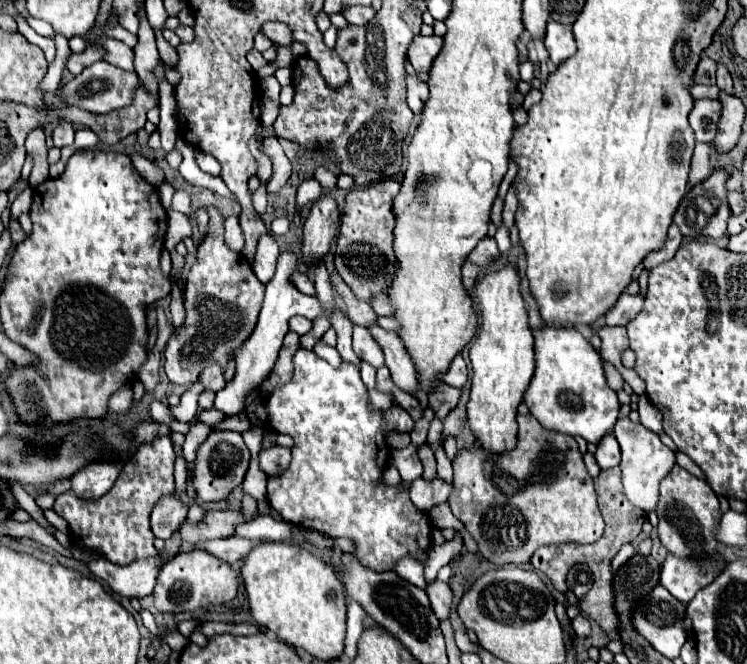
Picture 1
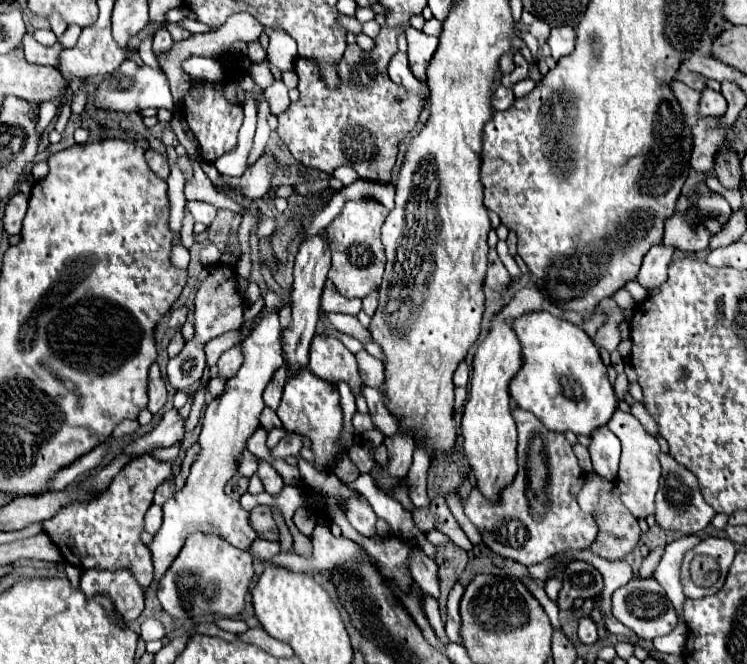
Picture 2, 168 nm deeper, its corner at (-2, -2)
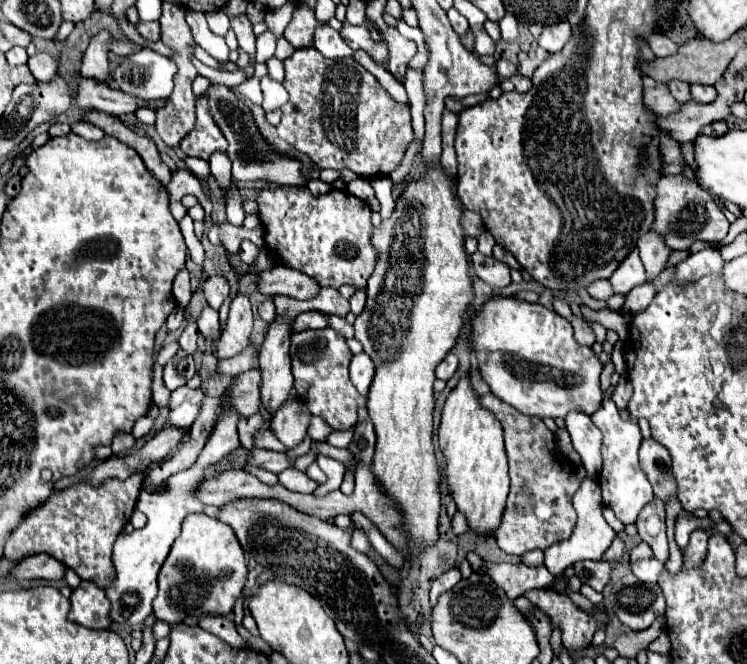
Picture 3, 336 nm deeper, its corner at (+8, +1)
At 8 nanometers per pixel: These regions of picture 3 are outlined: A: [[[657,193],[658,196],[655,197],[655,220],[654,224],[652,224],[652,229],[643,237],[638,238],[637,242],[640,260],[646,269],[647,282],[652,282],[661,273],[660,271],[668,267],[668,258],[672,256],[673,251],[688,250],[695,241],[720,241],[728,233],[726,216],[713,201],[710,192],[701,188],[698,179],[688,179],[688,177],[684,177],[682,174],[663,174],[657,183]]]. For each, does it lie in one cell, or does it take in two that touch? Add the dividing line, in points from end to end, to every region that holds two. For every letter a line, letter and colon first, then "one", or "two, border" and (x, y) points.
A: two, border (651, 231), (657, 232), (662, 237), (662, 240), (673, 250)

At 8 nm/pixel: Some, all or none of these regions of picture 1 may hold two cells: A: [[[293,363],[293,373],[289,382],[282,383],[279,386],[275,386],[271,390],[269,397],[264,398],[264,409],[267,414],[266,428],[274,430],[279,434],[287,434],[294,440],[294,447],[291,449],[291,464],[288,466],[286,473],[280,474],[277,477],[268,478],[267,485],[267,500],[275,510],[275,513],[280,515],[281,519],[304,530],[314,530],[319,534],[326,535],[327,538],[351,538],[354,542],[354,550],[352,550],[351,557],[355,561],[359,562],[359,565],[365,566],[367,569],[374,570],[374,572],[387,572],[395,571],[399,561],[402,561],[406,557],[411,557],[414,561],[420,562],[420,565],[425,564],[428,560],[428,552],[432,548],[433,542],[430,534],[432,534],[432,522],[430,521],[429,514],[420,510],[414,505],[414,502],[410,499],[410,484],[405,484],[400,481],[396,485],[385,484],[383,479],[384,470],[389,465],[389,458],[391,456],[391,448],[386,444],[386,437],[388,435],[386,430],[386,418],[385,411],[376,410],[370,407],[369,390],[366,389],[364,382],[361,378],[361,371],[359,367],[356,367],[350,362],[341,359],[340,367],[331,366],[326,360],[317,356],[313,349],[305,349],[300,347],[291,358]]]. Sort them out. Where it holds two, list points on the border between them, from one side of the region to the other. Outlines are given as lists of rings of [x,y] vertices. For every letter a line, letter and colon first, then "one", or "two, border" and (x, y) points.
A: one

